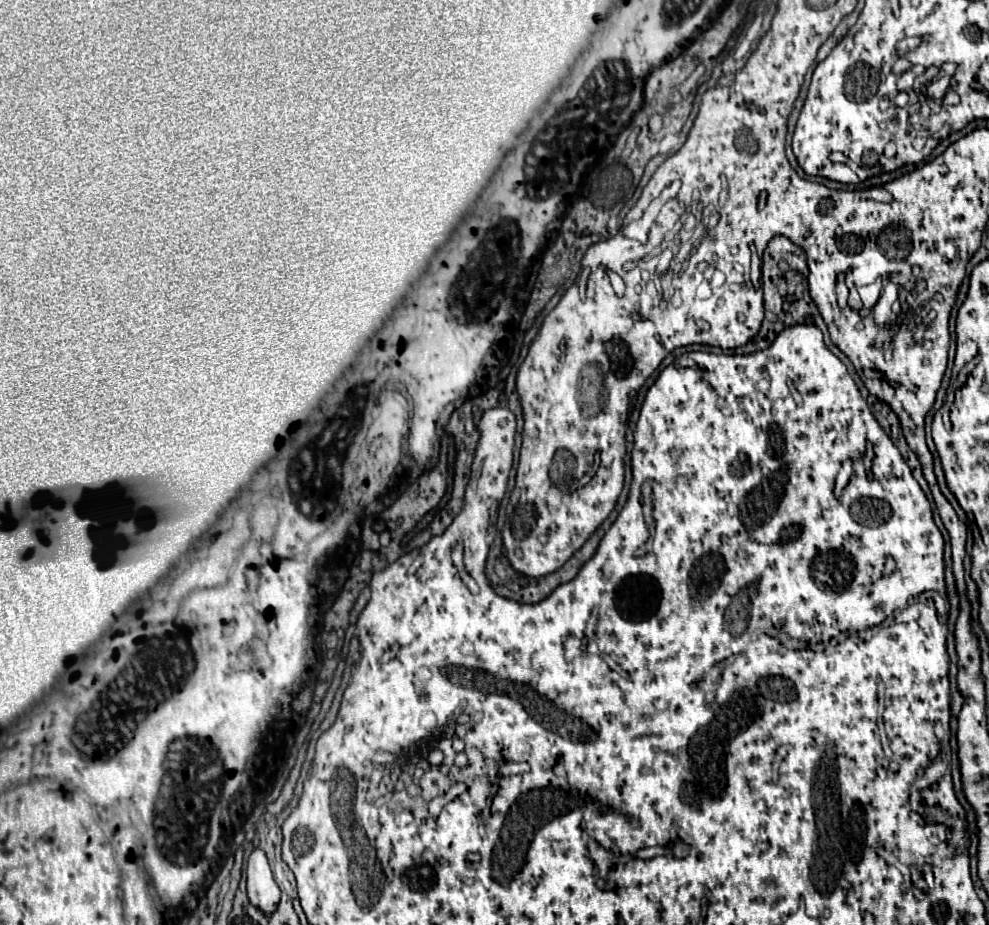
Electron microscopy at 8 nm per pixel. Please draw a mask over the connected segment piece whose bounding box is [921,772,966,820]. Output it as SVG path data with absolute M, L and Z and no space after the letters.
M947 772L936 786L923 791L921 799L926 804L942 806L942 810L945 813L956 815L962 820L965 819L966 813L956 798L950 772Z

